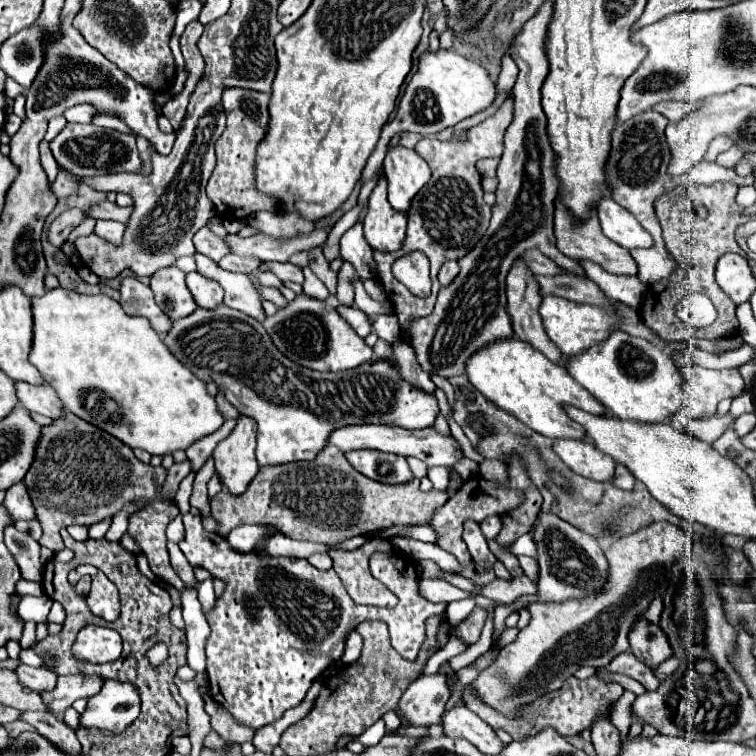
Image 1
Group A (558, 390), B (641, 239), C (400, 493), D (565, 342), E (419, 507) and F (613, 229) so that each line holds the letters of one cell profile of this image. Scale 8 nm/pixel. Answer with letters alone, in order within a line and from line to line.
A
B F
C E
D

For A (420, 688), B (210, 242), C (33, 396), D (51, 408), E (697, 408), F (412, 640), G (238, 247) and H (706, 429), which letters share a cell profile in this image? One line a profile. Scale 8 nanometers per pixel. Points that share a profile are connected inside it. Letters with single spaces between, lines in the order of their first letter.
A
B
C D
E
F
G
H

